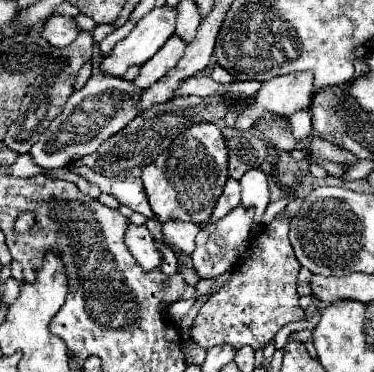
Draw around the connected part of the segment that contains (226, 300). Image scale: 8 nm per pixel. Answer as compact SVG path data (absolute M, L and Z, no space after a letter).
M278 214L260 236L250 240L250 246L240 256L232 278L200 308L194 318L192 340L202 348L218 344L232 344L234 348L252 346L254 350L264 348L276 332L288 324L304 318L304 310L298 304L296 278L300 262L288 240L290 220Z

